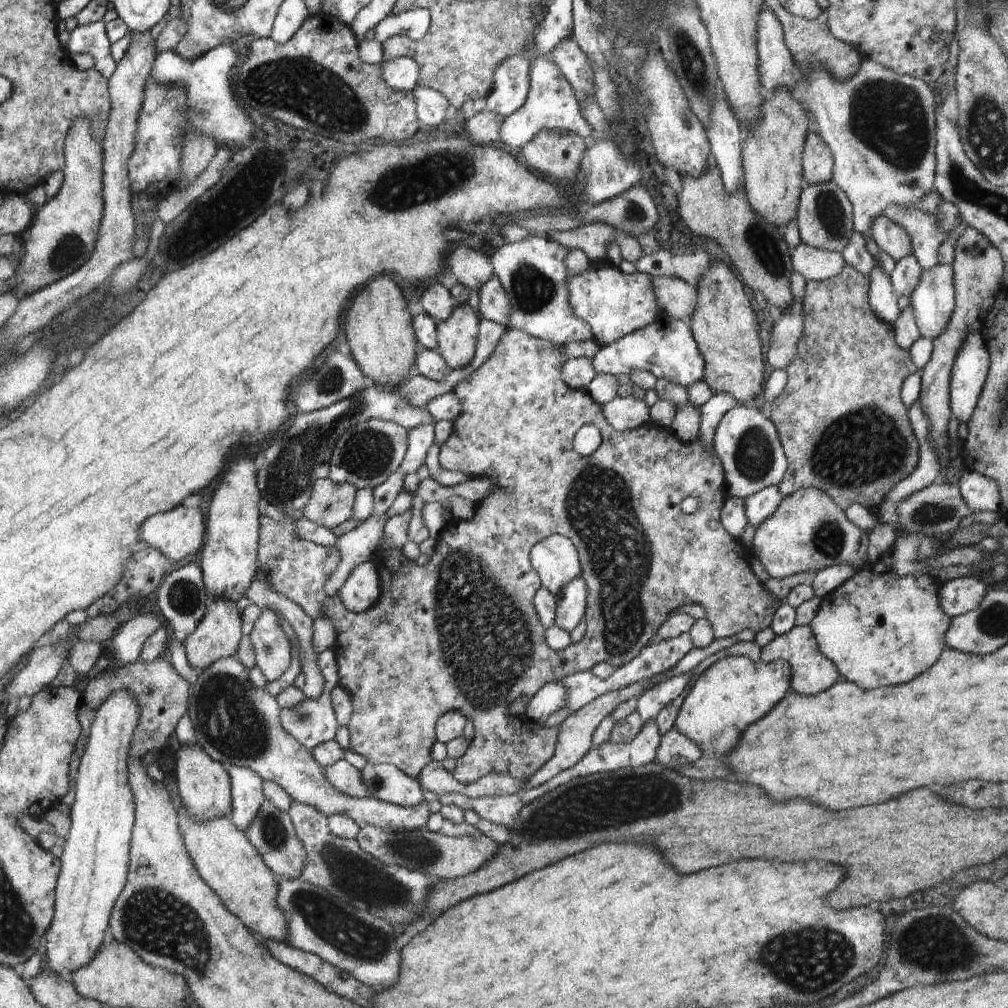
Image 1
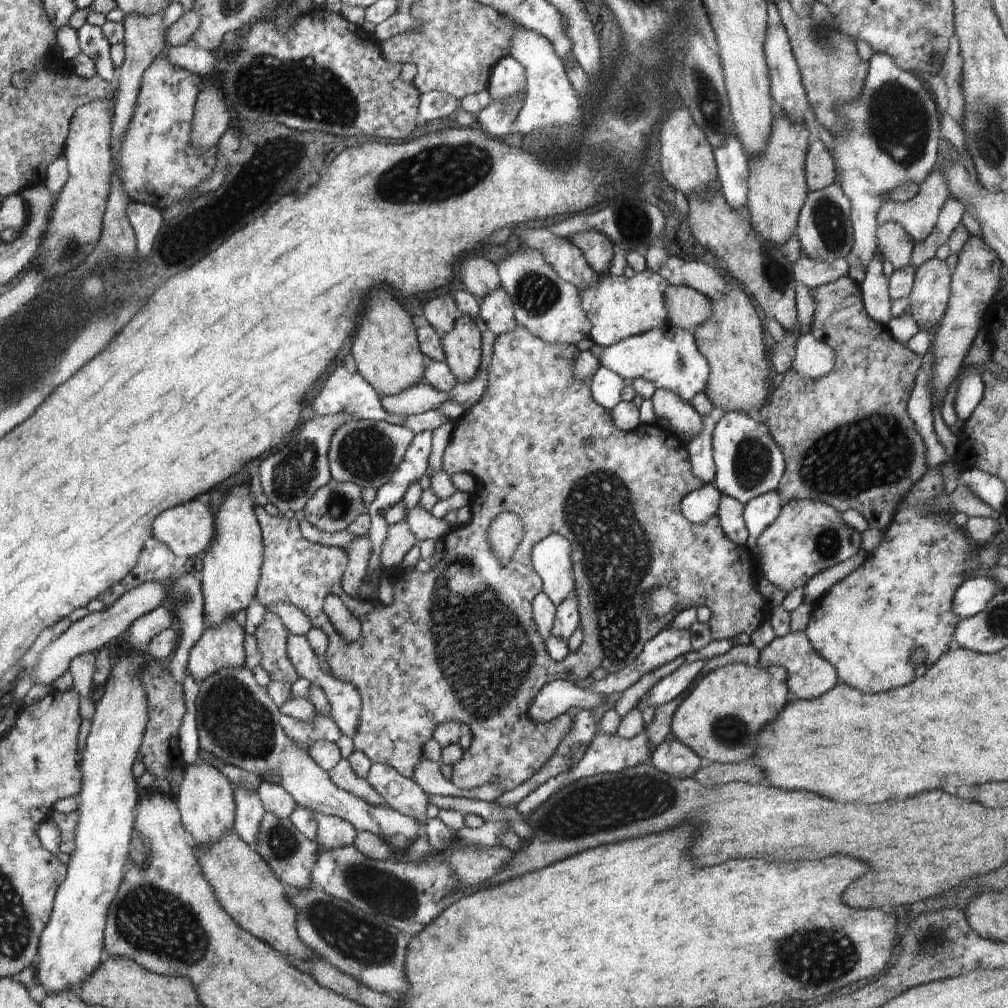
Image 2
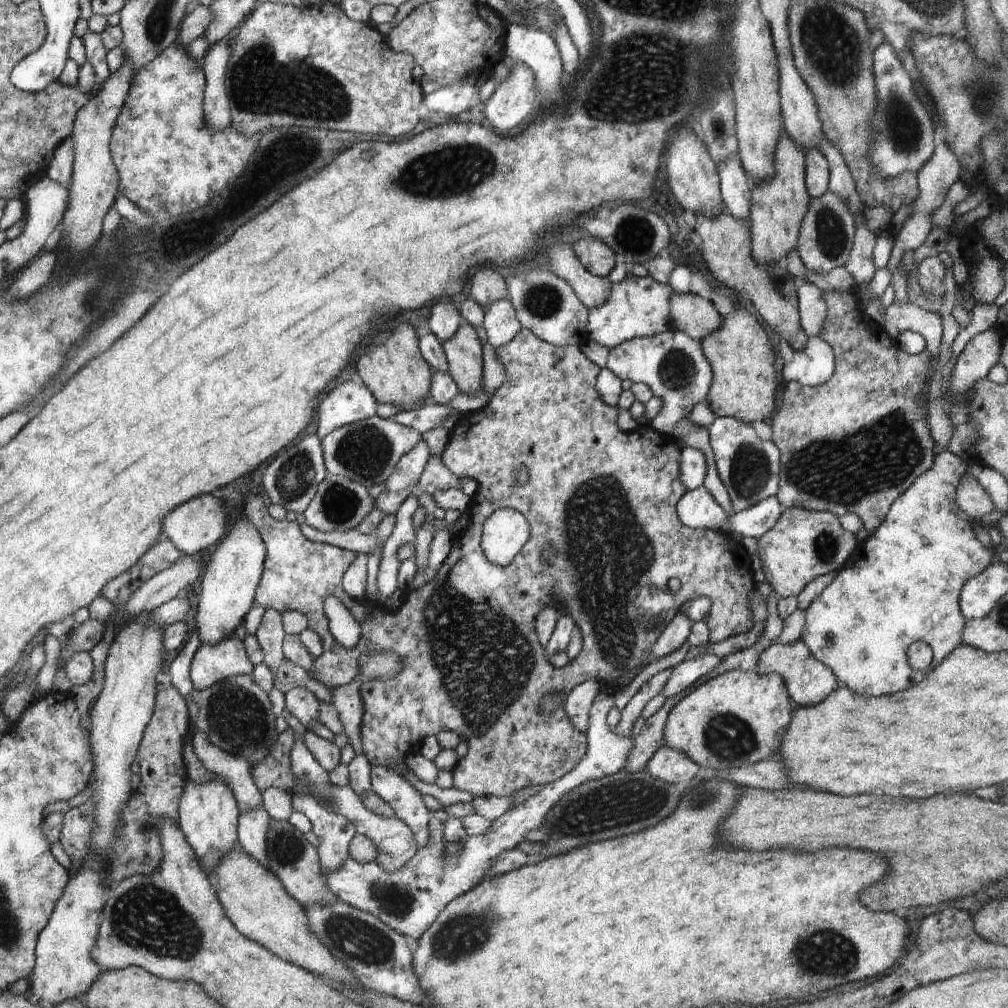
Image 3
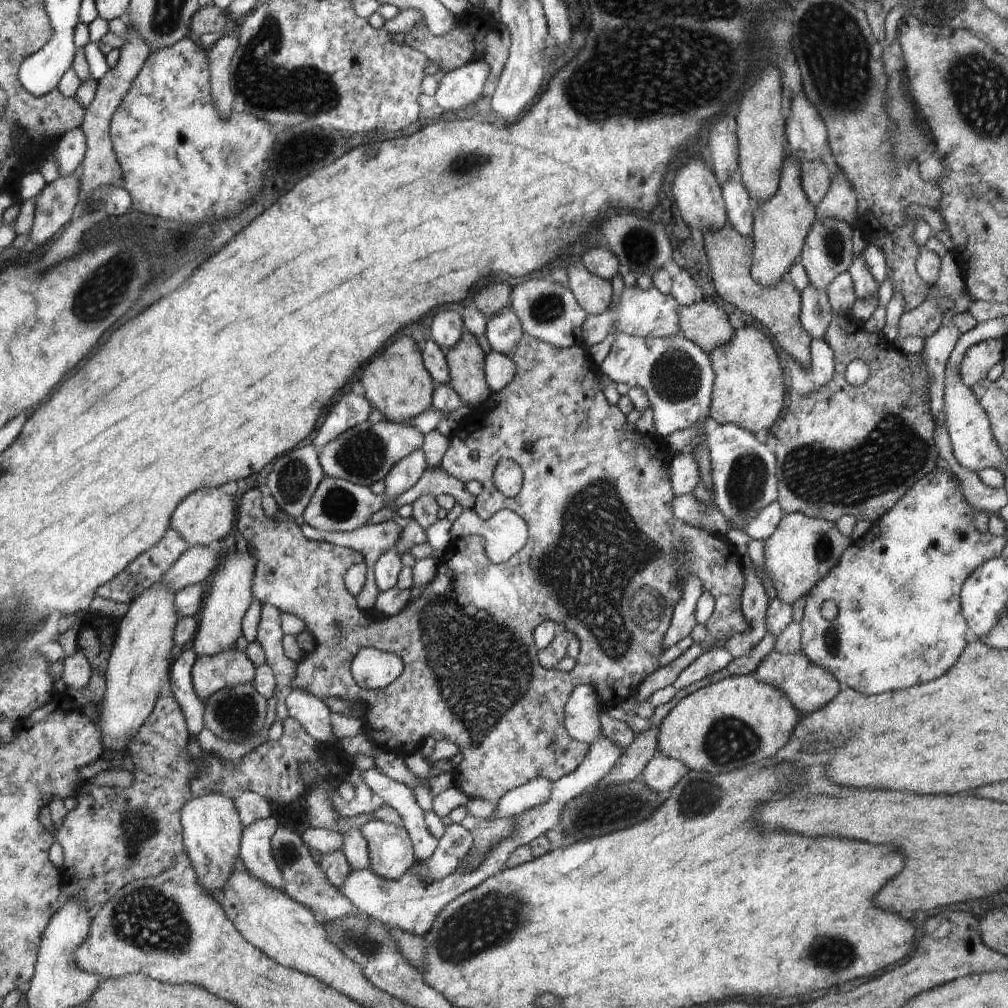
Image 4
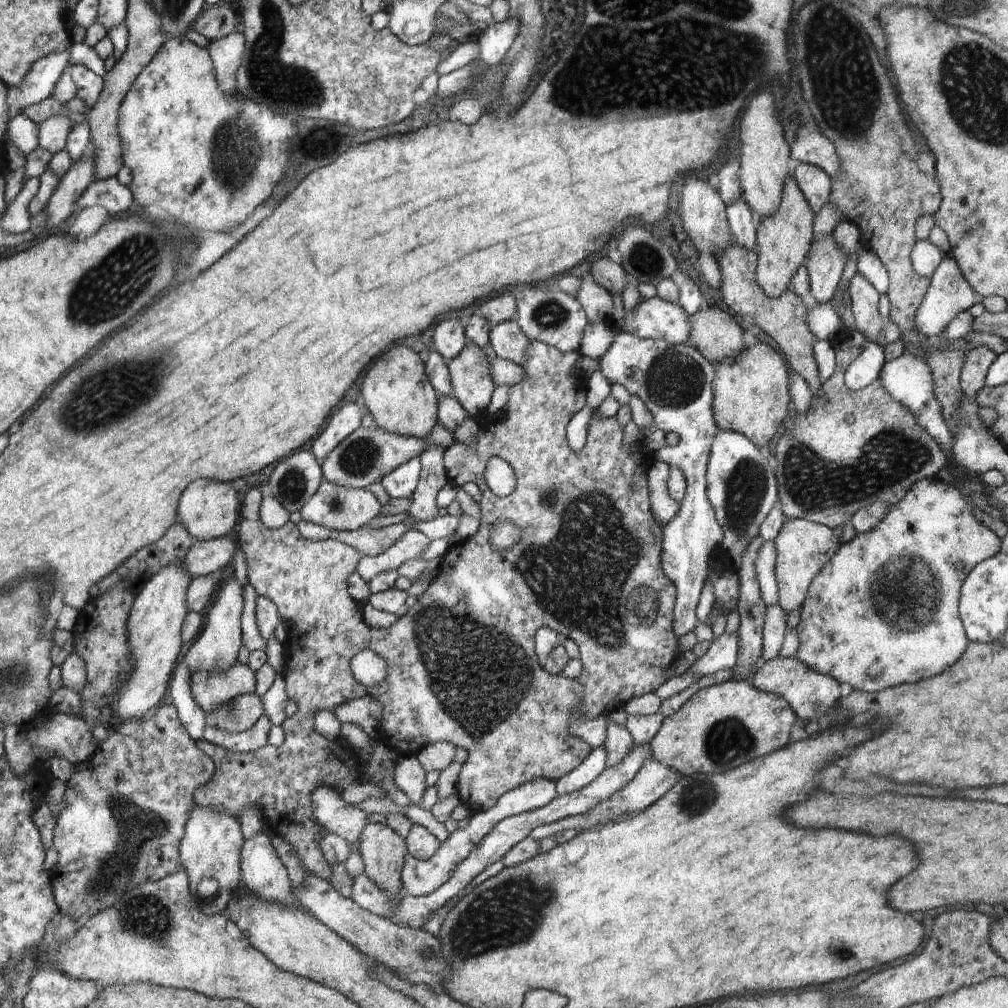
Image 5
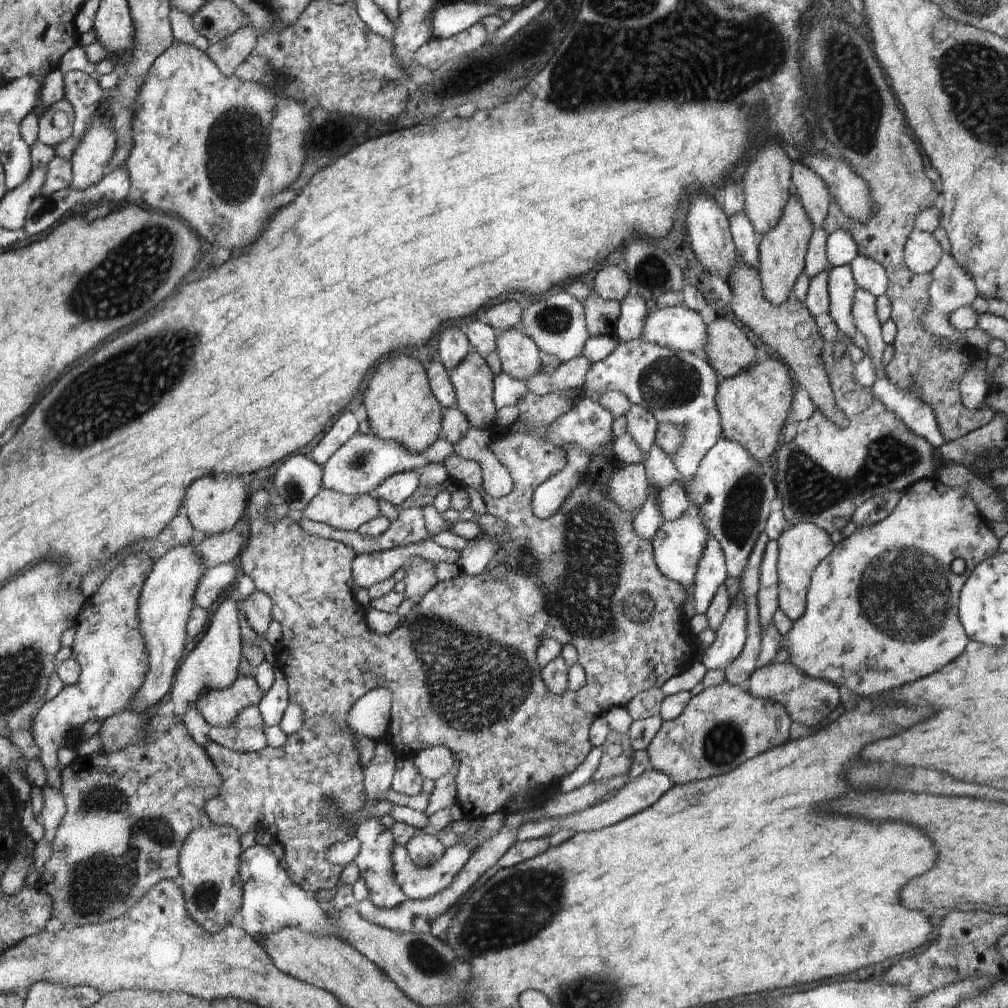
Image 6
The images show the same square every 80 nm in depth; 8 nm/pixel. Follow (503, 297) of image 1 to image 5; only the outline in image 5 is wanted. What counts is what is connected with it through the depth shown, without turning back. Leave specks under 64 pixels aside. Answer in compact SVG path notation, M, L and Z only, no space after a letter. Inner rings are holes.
M512 319L490 329L489 343L498 357L522 367L531 342Z

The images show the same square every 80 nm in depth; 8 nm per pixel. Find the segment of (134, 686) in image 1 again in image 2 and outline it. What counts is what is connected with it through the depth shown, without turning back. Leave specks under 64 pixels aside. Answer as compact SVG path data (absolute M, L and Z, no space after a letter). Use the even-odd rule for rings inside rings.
M146 669L141 670L141 681L149 700L149 722L138 749L137 761L142 762L145 769L154 776L154 781L147 786L147 790L172 797L176 802L185 769L178 742L180 725L186 714L185 690L172 675L166 678L150 676Z

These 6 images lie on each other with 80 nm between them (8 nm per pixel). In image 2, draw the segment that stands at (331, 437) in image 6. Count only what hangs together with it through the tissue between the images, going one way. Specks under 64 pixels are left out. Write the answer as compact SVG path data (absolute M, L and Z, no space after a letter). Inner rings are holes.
M344 362L342 366L334 366L330 376L322 382L322 388L318 392L318 396L312 400L312 406L316 416L325 417L326 415L337 415L338 413L347 413L356 420L373 419L375 421L387 421L395 425L405 425L409 414L390 414L382 407L379 394L372 388L369 382L358 372L350 374L345 368Z

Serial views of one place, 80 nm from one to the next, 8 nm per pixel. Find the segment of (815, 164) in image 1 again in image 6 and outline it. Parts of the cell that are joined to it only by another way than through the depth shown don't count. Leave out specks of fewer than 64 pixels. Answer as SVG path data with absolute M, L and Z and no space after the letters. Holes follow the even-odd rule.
M792 162L791 184L792 191L804 207L813 230L822 227L832 202L829 188L822 177L812 172L810 167L800 162Z

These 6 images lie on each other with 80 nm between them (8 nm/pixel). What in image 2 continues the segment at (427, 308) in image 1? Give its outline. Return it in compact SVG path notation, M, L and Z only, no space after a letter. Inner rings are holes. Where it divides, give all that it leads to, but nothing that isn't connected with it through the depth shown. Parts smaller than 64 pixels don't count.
M450 295L438 296L424 306L423 316L441 339L454 328L455 322L463 315L455 299Z

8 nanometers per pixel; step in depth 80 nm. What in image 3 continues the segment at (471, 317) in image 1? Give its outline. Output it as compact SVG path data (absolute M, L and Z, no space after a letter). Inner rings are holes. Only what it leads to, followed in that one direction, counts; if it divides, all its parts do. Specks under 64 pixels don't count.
M465 322L442 346L447 356L448 373L457 384L459 392L473 397L478 395L484 383L482 345L476 329Z

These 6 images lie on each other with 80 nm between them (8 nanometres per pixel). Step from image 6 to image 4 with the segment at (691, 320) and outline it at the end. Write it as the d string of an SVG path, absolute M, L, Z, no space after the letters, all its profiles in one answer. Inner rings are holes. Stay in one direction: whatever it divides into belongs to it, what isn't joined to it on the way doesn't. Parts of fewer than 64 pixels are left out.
M636 284L635 288L628 289L626 286L620 298L620 304L616 312L610 310L611 304L602 314L588 315L583 324L582 342L580 346L588 352L587 346L600 344L606 338L613 338L612 333L624 333L633 337L648 338L673 337L680 332L678 306L676 299L672 295L664 295L656 287L652 286L647 291Z

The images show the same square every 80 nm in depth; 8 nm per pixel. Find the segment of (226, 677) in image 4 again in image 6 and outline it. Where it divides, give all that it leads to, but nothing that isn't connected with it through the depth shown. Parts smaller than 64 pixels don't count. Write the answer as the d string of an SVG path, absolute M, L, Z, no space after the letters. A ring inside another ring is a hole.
M240 677L224 690L205 691L197 700L197 709L212 727L234 727L238 713L247 705L259 706L262 689L254 677Z

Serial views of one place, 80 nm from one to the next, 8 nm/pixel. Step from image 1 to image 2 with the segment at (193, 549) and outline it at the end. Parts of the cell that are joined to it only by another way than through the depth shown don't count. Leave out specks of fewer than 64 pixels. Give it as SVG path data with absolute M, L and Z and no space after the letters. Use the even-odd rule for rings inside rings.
M192 500L162 512L152 523L153 536L163 542L176 556L195 557L206 550L215 535L215 517L210 504Z

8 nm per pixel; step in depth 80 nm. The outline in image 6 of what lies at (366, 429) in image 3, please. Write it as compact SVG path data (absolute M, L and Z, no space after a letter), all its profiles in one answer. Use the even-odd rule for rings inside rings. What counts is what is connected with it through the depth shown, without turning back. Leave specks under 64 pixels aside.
M357 432L349 438L322 466L322 489L330 489L345 495L367 494L376 492L377 488L391 476L416 471L418 476L428 464L445 464L454 447L443 438L442 434L420 454L409 453L396 441L385 441L376 435L364 435Z

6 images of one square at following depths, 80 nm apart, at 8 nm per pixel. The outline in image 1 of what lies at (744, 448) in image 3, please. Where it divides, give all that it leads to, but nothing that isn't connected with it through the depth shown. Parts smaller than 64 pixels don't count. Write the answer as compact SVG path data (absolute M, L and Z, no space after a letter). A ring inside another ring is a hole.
M737 404L722 417L714 433L713 450L717 454L723 468L723 481L725 494L728 497L740 497L745 499L751 494L762 489L777 485L787 469L787 458L778 438L778 431L774 423L767 417L767 412L747 408L743 404Z

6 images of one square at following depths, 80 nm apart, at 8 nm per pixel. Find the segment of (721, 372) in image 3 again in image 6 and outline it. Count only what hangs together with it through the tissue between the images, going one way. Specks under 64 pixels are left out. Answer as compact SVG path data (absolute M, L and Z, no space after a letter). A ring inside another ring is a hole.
M770 353L769 358L763 362L752 365L749 369L742 371L734 377L720 379L719 389L716 393L716 404L719 410L721 422L721 434L726 439L740 443L756 462L764 466L772 467L773 457L782 440L778 439L782 427L790 416L793 401L792 373L782 360Z

